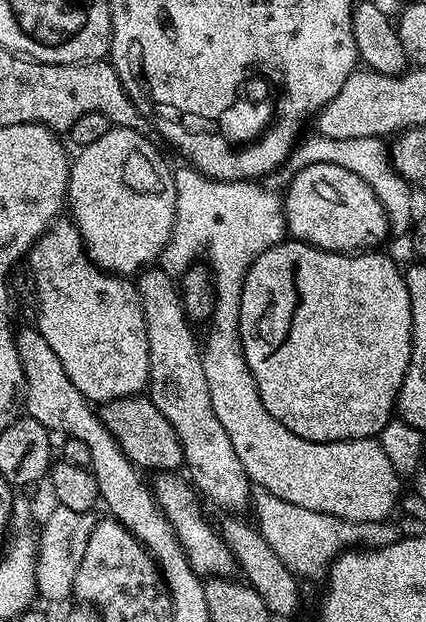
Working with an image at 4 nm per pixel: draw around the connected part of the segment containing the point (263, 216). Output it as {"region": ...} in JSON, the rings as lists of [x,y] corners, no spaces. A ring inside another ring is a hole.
{"region":[[[183,165],[184,167],[176,167],[172,173],[174,181],[174,193],[176,194],[176,208],[174,209],[174,225],[170,237],[166,241],[166,245],[162,249],[158,266],[170,276],[179,277],[186,273],[186,269],[197,262],[201,257],[206,260],[207,266],[212,268],[212,284],[216,286],[216,308],[210,320],[212,328],[208,331],[208,340],[202,343],[202,369],[206,369],[206,389],[210,389],[210,401],[214,405],[214,413],[218,417],[218,421],[222,421],[222,429],[226,429],[226,437],[230,437],[230,445],[234,445],[234,453],[238,453],[238,461],[242,461],[242,469],[246,469],[249,480],[255,485],[270,489],[276,497],[280,497],[283,501],[288,501],[293,505],[300,505],[303,509],[316,510],[318,513],[333,514],[337,517],[346,518],[347,521],[358,523],[379,523],[387,520],[392,509],[395,507],[400,495],[401,476],[394,469],[386,451],[380,445],[379,438],[369,437],[366,439],[343,439],[337,443],[315,443],[309,439],[298,437],[298,433],[290,433],[290,429],[286,429],[286,425],[282,425],[282,421],[278,421],[274,417],[270,417],[270,409],[266,409],[266,405],[262,405],[262,397],[258,393],[258,385],[254,381],[254,377],[250,373],[250,369],[246,365],[246,357],[242,349],[242,341],[240,340],[240,307],[244,304],[242,297],[242,285],[246,273],[250,269],[250,265],[262,253],[266,253],[266,249],[276,246],[282,239],[282,199],[275,190],[269,189],[256,181],[245,181],[243,179],[235,179],[229,183],[210,179],[206,175],[201,175],[195,167],[191,165]]]}

